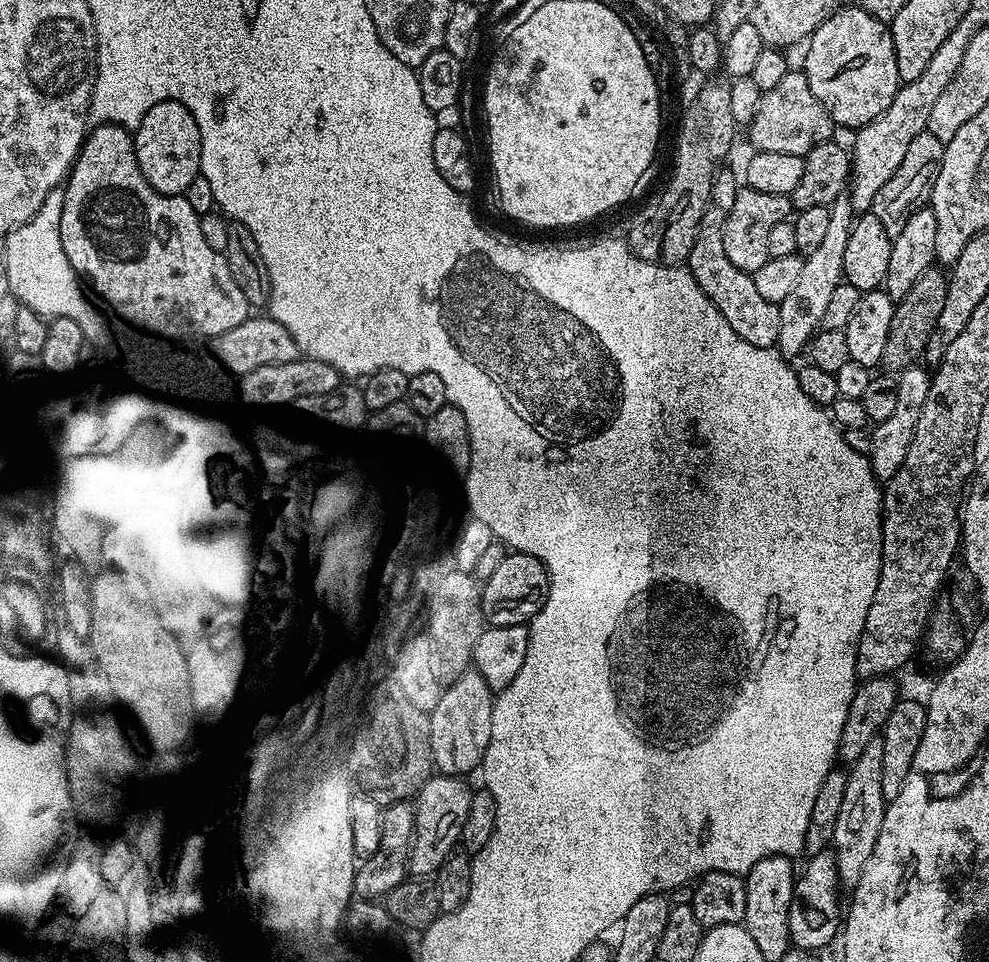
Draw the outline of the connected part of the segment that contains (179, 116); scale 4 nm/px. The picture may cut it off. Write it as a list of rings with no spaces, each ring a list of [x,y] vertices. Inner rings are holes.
[[[163,100],[158,102],[142,118],[142,122],[134,129],[134,143],[136,145],[136,157],[142,174],[148,180],[148,184],[165,192],[168,196],[178,196],[187,193],[194,178],[202,172],[202,153],[204,142],[200,138],[200,127],[192,112],[181,100]]]

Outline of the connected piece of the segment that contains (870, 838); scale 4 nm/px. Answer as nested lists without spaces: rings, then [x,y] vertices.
[[[882,739],[872,740],[863,750],[851,768],[846,786],[845,797],[842,798],[842,811],[838,814],[833,847],[836,854],[841,885],[854,888],[860,883],[862,870],[874,852],[878,834],[882,830],[882,819],[885,818],[887,800],[882,794],[883,781],[883,749]]]

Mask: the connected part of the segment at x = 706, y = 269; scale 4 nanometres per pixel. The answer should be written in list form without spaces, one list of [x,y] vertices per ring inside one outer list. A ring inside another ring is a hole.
[[[717,171],[716,179],[712,181],[712,198],[708,201],[708,208],[694,238],[686,267],[694,282],[698,282],[698,286],[706,294],[706,298],[710,298],[710,302],[718,306],[722,318],[730,322],[738,338],[746,338],[750,346],[775,348],[778,345],[780,305],[766,302],[766,298],[758,294],[758,286],[754,286],[751,275],[738,270],[738,266],[734,266],[734,262],[726,258],[726,246],[722,246],[722,230],[726,226],[726,218],[730,218],[730,210],[734,210],[734,198],[738,191],[735,174],[724,171]]]

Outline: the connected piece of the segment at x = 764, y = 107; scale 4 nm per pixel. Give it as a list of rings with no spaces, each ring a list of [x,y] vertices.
[[[789,70],[786,78],[774,86],[774,90],[763,93],[757,113],[746,128],[755,151],[798,154],[803,157],[814,150],[814,146],[833,139],[832,131],[832,115],[825,110],[822,102],[818,102],[818,98],[814,98],[814,90],[810,90],[810,82],[800,70]]]

